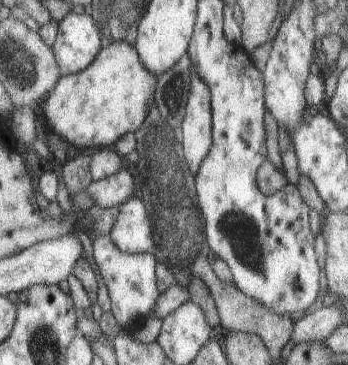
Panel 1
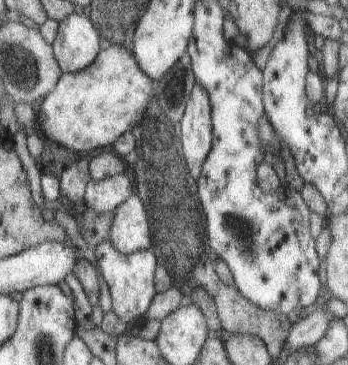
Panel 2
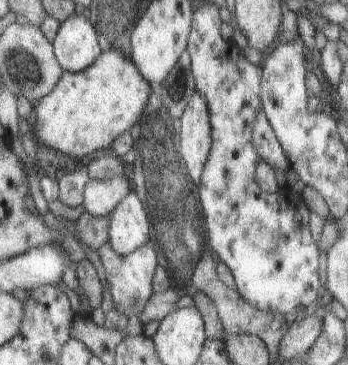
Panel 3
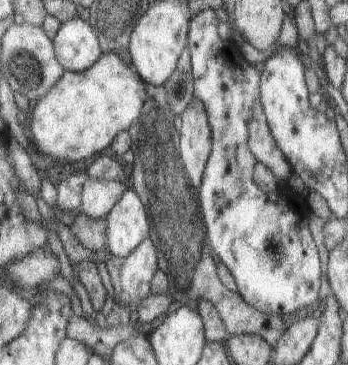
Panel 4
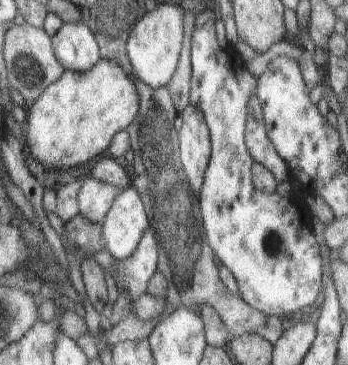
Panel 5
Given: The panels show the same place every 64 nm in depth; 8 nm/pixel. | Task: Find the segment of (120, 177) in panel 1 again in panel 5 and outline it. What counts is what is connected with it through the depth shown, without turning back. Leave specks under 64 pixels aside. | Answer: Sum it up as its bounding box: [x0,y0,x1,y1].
[79,176,125,222]

